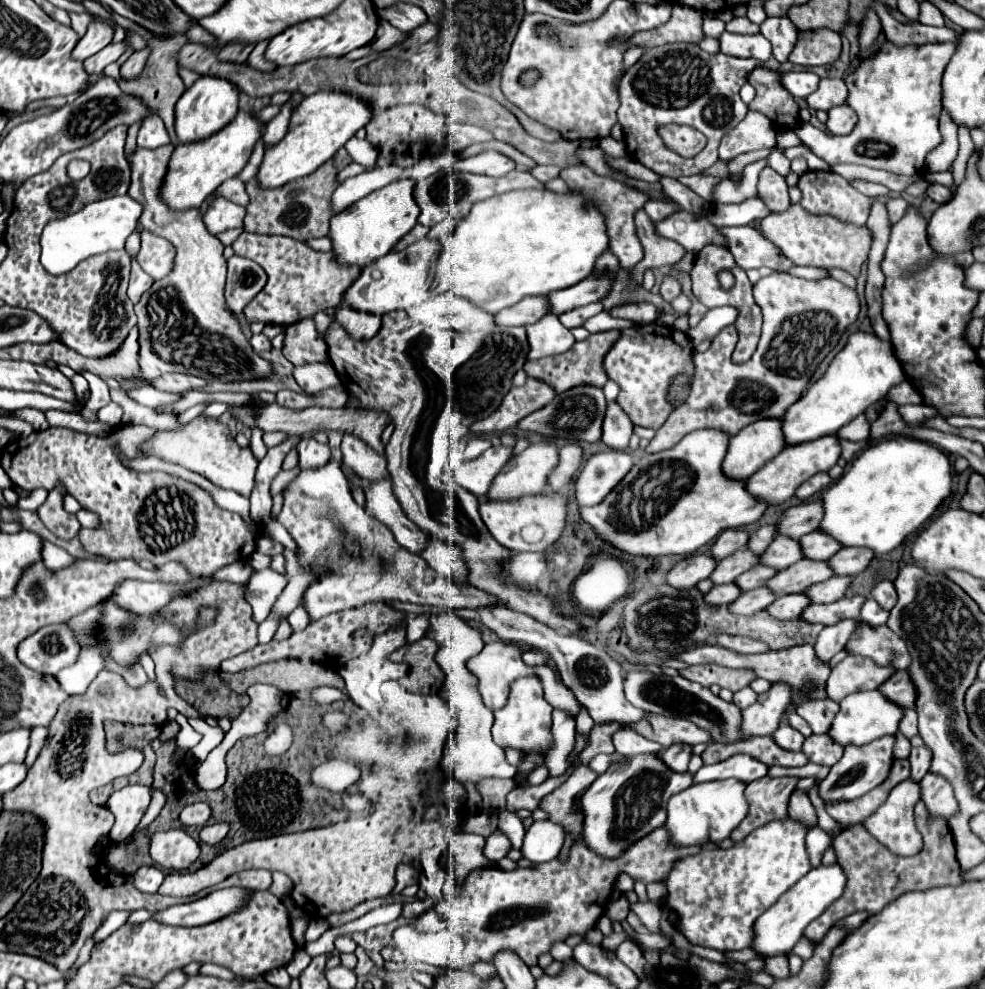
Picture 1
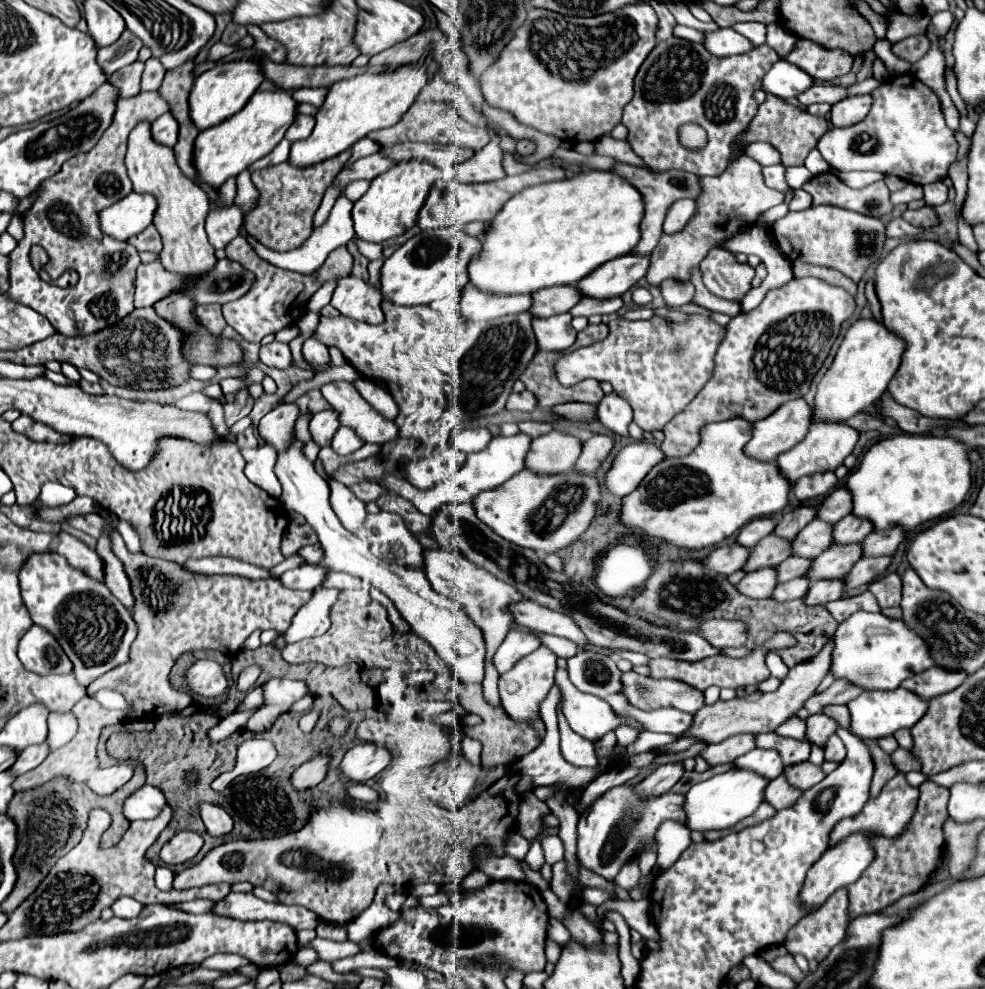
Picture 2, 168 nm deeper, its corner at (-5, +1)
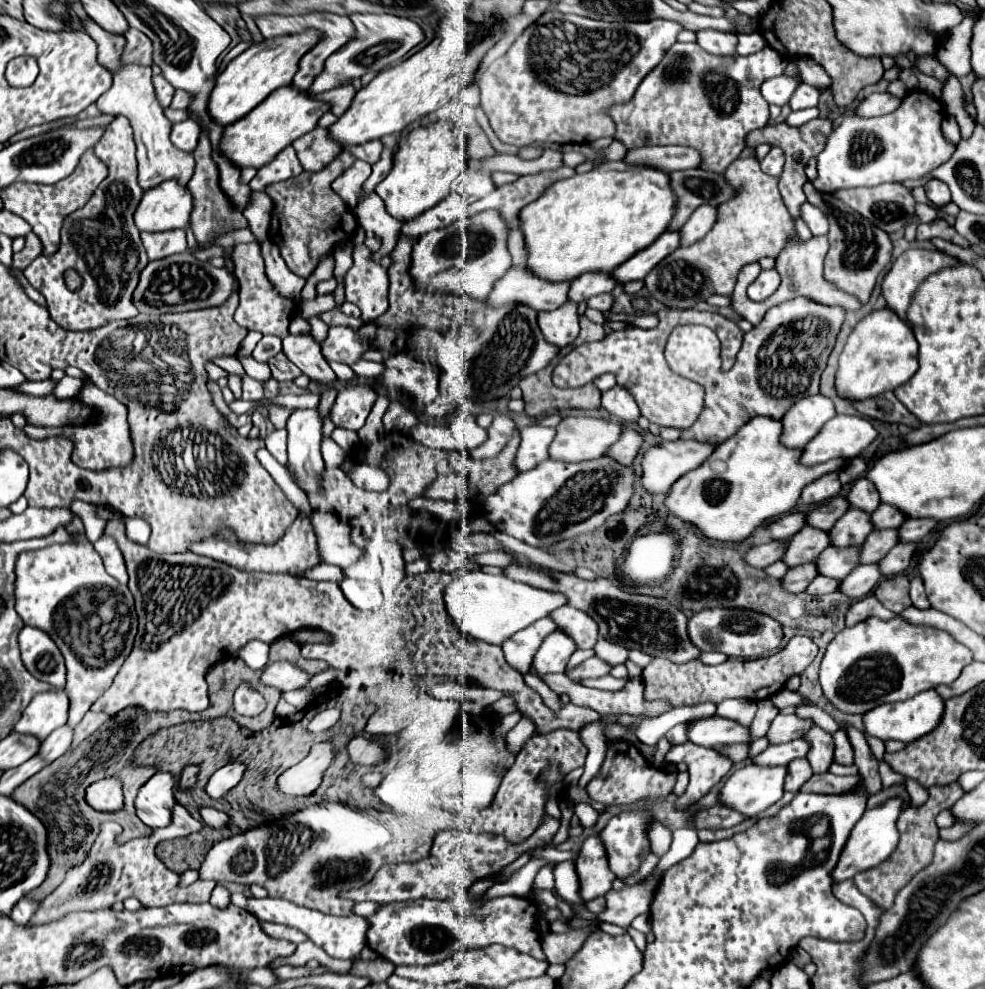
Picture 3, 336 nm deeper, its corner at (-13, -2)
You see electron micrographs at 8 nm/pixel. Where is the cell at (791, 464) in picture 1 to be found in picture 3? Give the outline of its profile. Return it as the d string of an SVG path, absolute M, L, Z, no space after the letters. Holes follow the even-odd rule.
M836 415L804 447L802 463L816 465L836 457L858 457L876 439L876 435L878 431L868 419L858 415Z

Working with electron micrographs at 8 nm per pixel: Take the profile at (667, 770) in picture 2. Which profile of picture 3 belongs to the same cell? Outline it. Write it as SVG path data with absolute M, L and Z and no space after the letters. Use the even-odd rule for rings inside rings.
M622 811L600 831L608 865L618 877L634 873L642 855L648 851L646 827L650 819L650 811Z

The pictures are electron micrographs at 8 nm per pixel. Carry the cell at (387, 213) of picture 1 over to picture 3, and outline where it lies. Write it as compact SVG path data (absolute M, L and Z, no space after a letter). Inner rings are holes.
M436 121L426 127L416 127L402 137L398 151L394 153L392 169L378 185L378 195L386 203L386 211L392 217L402 221L414 219L450 193L452 181L464 173L466 163L466 135L452 121Z

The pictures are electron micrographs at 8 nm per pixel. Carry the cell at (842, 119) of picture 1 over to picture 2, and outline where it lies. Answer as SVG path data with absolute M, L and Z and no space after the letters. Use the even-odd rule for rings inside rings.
M870 94L866 96L852 96L852 98L846 98L838 104L832 106L832 112L830 112L830 122L832 126L852 126L852 124L858 124L860 120L866 118L868 110L870 110L870 104L872 104L872 98Z

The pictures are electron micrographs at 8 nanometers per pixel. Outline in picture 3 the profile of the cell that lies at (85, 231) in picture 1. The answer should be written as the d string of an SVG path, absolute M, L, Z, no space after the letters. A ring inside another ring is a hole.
M178 179L144 191L144 197L134 213L134 223L140 231L170 231L188 227L192 213L192 193Z

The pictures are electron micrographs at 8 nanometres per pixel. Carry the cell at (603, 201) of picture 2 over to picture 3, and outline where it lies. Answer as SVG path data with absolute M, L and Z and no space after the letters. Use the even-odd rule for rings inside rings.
M602 161L588 173L576 173L566 181L550 185L534 203L520 211L528 249L526 267L546 281L572 281L590 271L614 271L626 259L652 245L668 229L676 213L676 201L666 171L622 161Z

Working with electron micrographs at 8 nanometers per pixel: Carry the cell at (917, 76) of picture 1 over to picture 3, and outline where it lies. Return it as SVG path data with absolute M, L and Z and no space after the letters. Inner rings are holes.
M914 89L906 95L898 111L882 117L864 119L846 115L830 135L826 149L818 155L818 177L812 181L820 191L838 191L852 187L874 187L886 181L920 181L950 159L954 145L942 135L940 123L944 105L928 93Z

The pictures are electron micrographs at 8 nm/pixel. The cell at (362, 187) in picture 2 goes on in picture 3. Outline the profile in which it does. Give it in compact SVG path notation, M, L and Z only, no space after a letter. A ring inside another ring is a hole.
M370 195L366 201L362 201L362 207L354 209L354 215L358 215L360 225L366 231L374 231L382 239L381 248L372 255L372 260L380 263L382 257L388 255L396 247L402 221L398 221L386 211L384 201L378 195Z

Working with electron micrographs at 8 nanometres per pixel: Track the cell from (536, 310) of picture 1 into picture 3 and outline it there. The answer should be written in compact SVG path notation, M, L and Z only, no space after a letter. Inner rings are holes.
M604 271L586 273L572 281L568 297L570 297L570 301L580 303L580 301L588 301L594 295L610 293L616 285L618 285L618 281L614 279L614 273L604 273Z

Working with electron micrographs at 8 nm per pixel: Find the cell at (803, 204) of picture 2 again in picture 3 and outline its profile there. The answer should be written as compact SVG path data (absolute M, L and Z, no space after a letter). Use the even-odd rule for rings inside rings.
M804 203L804 205L802 205L802 219L804 219L806 225L810 227L812 235L826 235L826 233L828 233L826 217L824 217L816 207L810 207L808 203Z

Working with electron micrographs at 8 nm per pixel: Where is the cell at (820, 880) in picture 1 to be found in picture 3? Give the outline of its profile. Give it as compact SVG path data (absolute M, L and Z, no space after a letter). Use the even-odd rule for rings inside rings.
M892 797L886 803L864 811L860 821L854 825L854 831L852 831L850 839L846 841L846 847L844 847L844 851L840 855L840 861L838 861L838 865L836 865L834 873L832 873L836 883L854 877L860 871L876 867L876 865L880 865L882 861L886 861L892 855L894 847L898 845L898 837L900 837L898 829L896 829L896 821L898 821L898 815L902 813L902 809L904 809L904 799L902 797Z

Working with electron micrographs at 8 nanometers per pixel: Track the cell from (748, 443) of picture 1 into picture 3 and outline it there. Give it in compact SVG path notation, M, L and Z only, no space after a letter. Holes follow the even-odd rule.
M812 395L798 401L782 419L784 433L782 443L788 447L806 447L808 441L818 435L822 425L836 415L832 399L824 395Z

